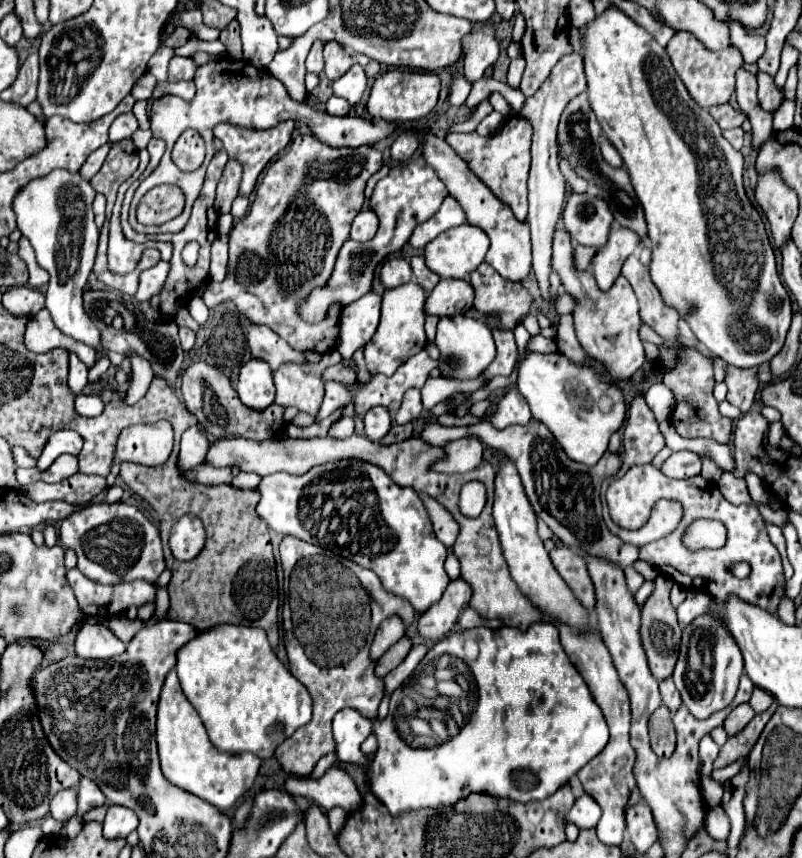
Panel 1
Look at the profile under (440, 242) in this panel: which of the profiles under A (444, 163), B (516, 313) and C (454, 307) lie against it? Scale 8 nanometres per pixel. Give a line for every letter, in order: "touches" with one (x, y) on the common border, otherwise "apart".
A: touches (485, 234)
B: touches (476, 268)
C: touches (454, 278)

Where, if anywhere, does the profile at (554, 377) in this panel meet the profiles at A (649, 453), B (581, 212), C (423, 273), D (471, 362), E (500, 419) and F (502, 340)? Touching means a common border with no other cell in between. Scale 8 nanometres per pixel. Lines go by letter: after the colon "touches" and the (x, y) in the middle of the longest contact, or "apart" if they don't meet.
A: touches (624, 416)
B: apart
C: apart
D: apart
E: touches (525, 399)
F: touches (515, 344)

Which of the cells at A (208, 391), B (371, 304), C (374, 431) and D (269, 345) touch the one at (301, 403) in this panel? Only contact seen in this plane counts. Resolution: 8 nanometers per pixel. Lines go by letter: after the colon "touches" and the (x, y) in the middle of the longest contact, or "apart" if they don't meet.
A: touches (279, 405)
B: touches (339, 353)
C: apart
D: touches (287, 363)

